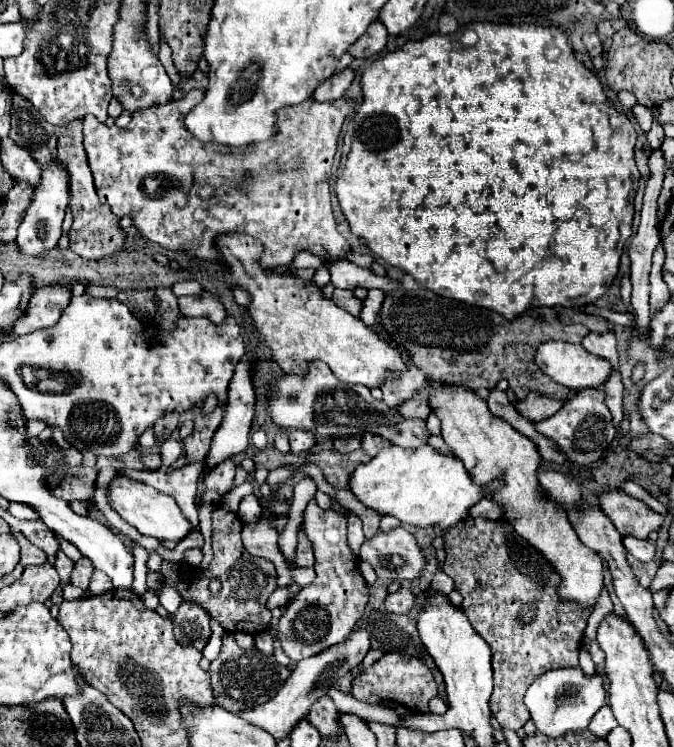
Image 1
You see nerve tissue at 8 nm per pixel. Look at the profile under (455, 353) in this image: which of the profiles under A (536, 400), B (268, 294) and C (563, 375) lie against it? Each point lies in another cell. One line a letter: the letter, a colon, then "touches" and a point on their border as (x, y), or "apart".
A: touches (542, 394)
B: touches (395, 344)
C: touches (547, 374)

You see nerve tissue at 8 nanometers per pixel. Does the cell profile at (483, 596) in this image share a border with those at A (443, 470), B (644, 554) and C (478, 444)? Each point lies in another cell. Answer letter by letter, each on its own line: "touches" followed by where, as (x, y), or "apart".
A: touches (455, 524)
B: apart
C: touches (548, 562)

